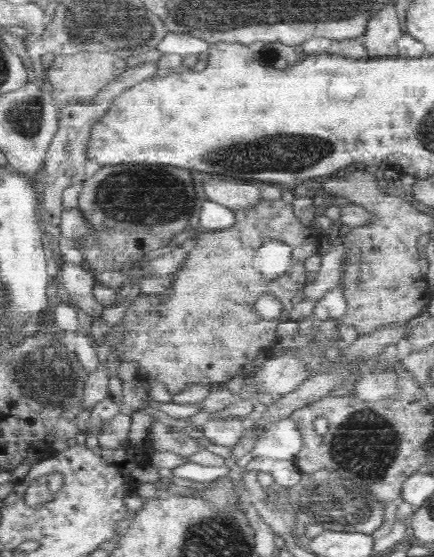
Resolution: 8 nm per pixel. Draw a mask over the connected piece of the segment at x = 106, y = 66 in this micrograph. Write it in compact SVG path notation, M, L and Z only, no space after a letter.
M76 52L54 55L47 71L47 78L52 84L52 100L58 108L64 108L68 102L90 103L106 84L118 78L126 69L125 59L113 53Z

